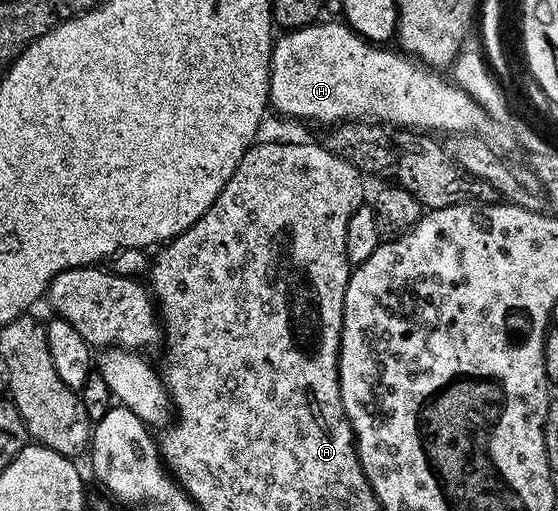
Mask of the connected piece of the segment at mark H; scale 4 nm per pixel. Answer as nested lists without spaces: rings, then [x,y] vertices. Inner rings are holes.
[[[343,22],[322,23],[275,37],[268,99],[282,115],[317,120],[323,126],[371,118],[428,134],[480,134],[489,126],[490,119],[482,106],[451,79],[443,80],[439,71],[399,50],[391,52],[391,47],[369,44]]]

